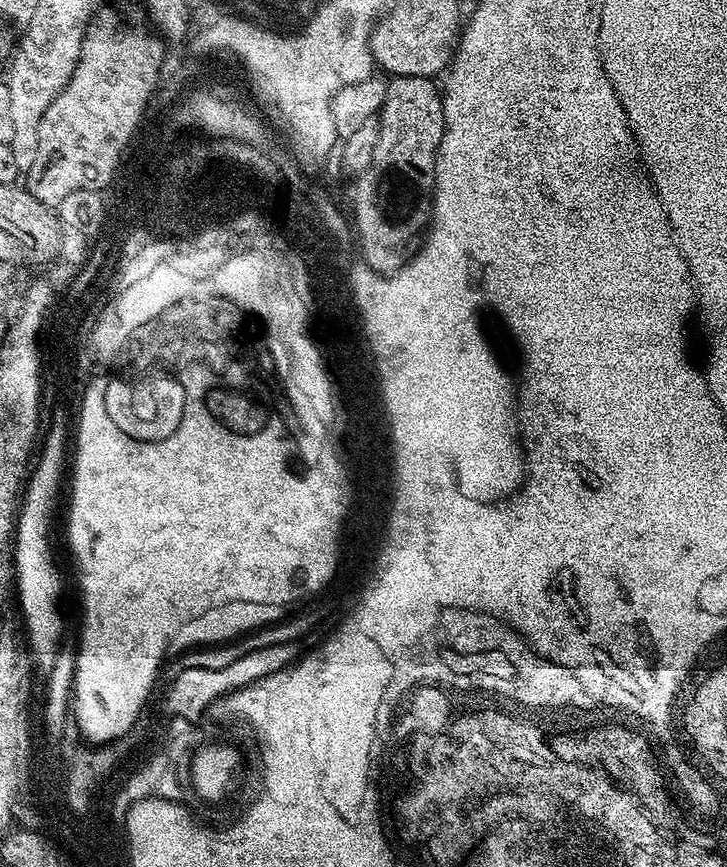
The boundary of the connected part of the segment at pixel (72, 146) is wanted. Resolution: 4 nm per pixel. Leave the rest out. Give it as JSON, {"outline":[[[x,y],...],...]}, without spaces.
{"outline":[[[108,2],[103,8],[110,13],[104,17],[98,10],[92,16],[92,23],[84,30],[84,40],[80,43],[80,61],[72,72],[68,85],[61,90],[58,98],[50,102],[40,123],[40,137],[36,148],[44,148],[44,160],[40,168],[52,176],[60,176],[60,188],[94,190],[94,166],[110,166],[110,132],[126,132],[126,116],[139,116],[144,104],[146,89],[155,80],[156,66],[165,66],[165,41],[151,27],[146,16],[142,21],[122,20],[113,15],[116,12],[136,12],[141,5],[136,2]]]}

